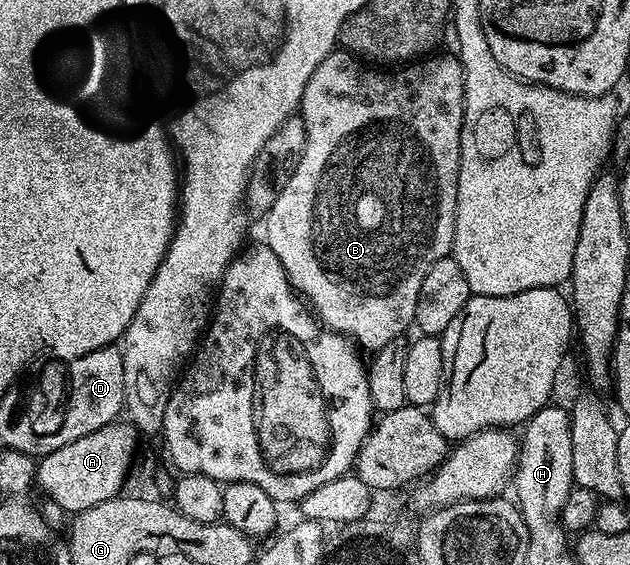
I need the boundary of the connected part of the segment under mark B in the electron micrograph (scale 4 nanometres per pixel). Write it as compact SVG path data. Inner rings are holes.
M336 48L312 74L312 80L304 90L300 115L306 125L306 143L298 163L289 171L290 179L280 186L275 202L264 214L266 219L265 245L276 252L276 260L284 264L284 272L291 286L308 303L315 318L336 334L353 340L359 347L377 352L394 339L401 339L406 329L411 329L416 300L420 296L420 284L428 276L428 268L436 260L447 257L454 248L454 217L458 207L458 173L460 172L460 144L462 143L462 117L466 111L466 81L462 62L453 53L439 58L427 57L398 68L395 74L381 74L369 70L365 61L359 60L350 50Z

